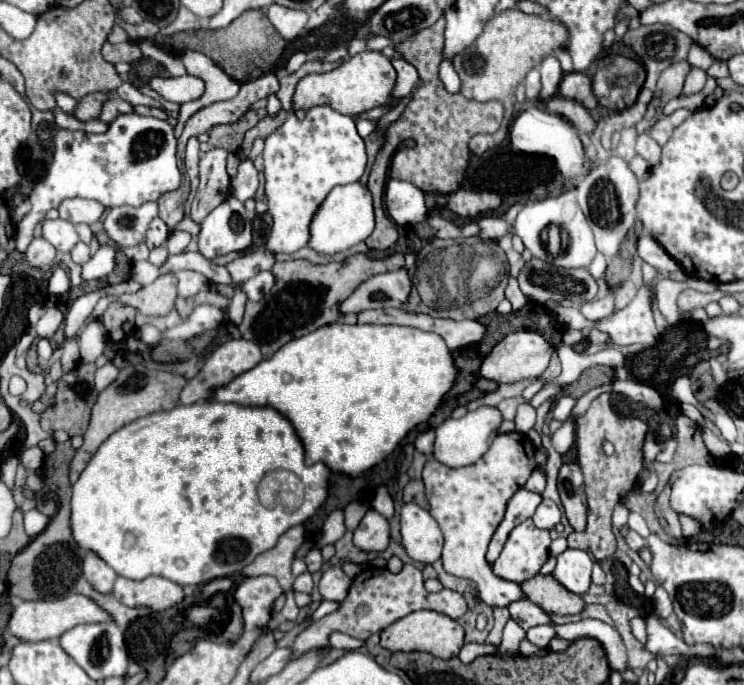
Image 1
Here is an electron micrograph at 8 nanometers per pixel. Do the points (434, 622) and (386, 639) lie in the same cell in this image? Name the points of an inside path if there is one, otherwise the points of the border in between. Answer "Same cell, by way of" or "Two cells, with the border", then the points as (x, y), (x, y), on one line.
Same cell, by way of (385, 642)

